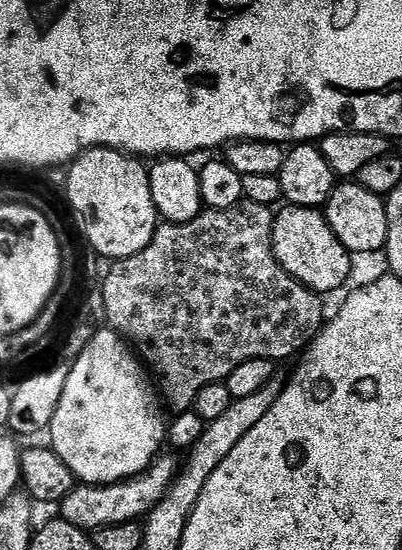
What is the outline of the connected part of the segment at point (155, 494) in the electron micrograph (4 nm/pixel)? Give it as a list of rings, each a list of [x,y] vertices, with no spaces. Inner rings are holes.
[[[157,457],[143,474],[128,478],[125,482],[112,482],[108,486],[76,485],[70,496],[66,496],[58,503],[59,517],[65,522],[74,524],[74,528],[85,532],[106,528],[110,524],[126,524],[147,519],[149,512],[166,496],[178,473],[178,462],[164,457]]]

